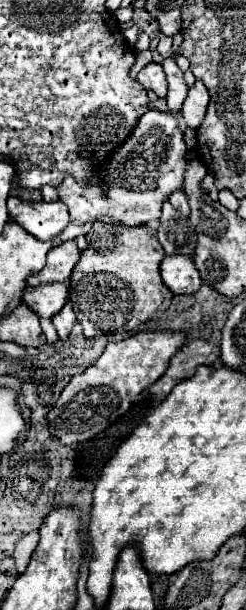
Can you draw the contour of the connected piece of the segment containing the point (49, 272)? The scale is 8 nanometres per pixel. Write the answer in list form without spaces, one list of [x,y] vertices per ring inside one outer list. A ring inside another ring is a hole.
[[[64,241],[62,245],[56,245],[48,251],[46,267],[38,273],[34,273],[28,279],[28,287],[38,287],[46,283],[58,283],[58,281],[68,281],[74,265],[78,263],[80,249],[76,247],[76,241]]]

